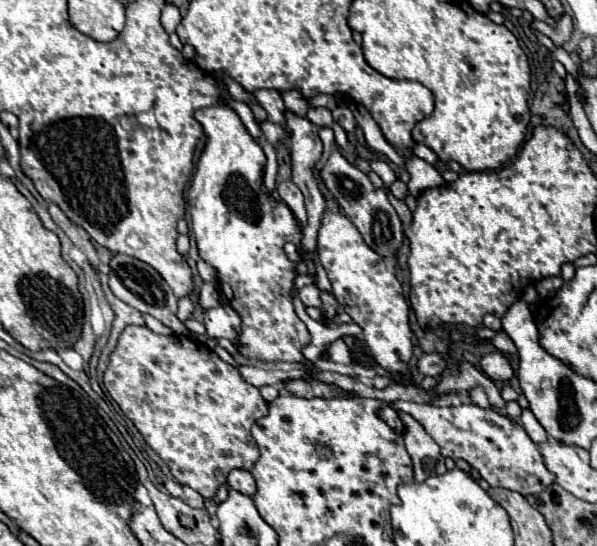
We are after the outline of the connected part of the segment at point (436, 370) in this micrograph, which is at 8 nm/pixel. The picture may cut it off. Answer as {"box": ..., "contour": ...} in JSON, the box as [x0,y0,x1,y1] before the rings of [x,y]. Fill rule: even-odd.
{"box":[418,354,446,376],"contour":[[[422,354],[418,360],[418,372],[424,376],[440,376],[446,368],[446,358],[442,354]]]}

